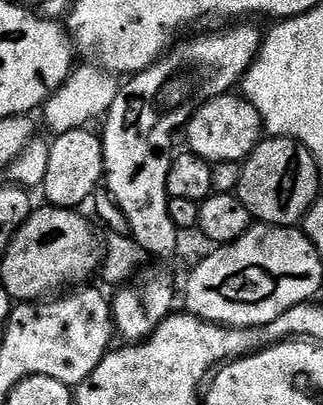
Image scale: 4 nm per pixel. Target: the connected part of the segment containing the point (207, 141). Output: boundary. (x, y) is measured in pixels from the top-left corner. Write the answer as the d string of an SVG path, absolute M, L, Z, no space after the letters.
M240 94L220 95L217 99L204 103L189 118L183 136L189 142L188 150L206 159L210 165L215 163L241 163L257 148L263 138L263 124L255 105L251 105Z

